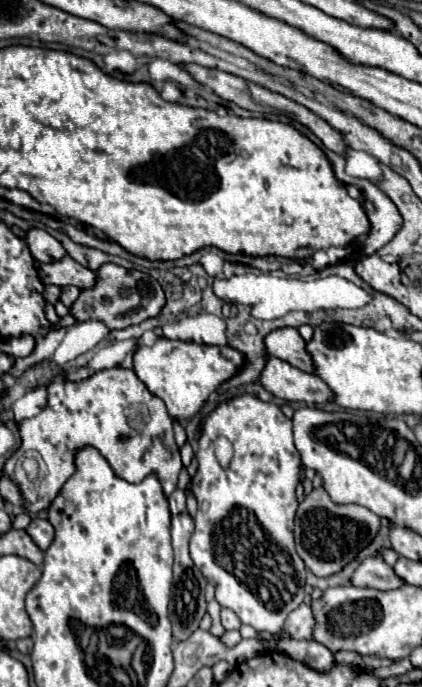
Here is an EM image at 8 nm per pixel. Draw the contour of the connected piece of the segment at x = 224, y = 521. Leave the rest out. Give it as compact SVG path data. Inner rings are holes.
M236 396L220 404L214 412L204 418L202 436L198 440L198 472L192 478L192 494L198 500L198 512L194 516L196 530L190 538L190 556L200 568L204 578L216 588L216 600L222 608L230 608L238 614L242 624L250 624L260 634L276 638L276 648L290 658L314 668L328 670L334 664L332 652L316 640L292 640L284 634L284 620L288 612L296 610L304 602L306 586L306 566L300 560L294 544L294 514L298 508L296 486L300 484L300 454L296 452L292 438L292 420L284 416L280 406L272 402L262 402L254 396ZM224 436L234 446L234 456L230 466L224 470L214 456L214 440Z

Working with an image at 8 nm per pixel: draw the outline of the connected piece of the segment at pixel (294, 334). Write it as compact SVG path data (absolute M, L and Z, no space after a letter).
M280 328L270 332L264 338L268 352L308 374L312 374L312 360L308 360L308 352L304 352L304 340L296 328Z

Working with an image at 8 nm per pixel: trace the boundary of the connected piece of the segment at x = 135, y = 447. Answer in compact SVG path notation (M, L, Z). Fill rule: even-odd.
M110 368L100 370L92 378L82 382L52 382L48 384L48 404L46 408L28 420L20 422L22 446L8 460L4 474L14 478L14 464L20 454L28 450L38 450L48 466L46 486L38 486L38 498L26 498L26 510L40 512L58 496L64 482L76 472L74 456L80 448L96 448L112 466L116 476L132 484L144 480L144 476L156 472L166 498L178 486L178 474L182 470L180 452L172 440L172 420L164 402L152 396L148 388L138 380L132 370Z

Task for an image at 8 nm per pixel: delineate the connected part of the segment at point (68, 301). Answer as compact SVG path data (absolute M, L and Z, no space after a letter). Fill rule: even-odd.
M66 286L66 288L62 288L60 300L64 302L66 308L72 308L72 304L76 302L76 296L80 296L80 288L76 288L76 286Z

